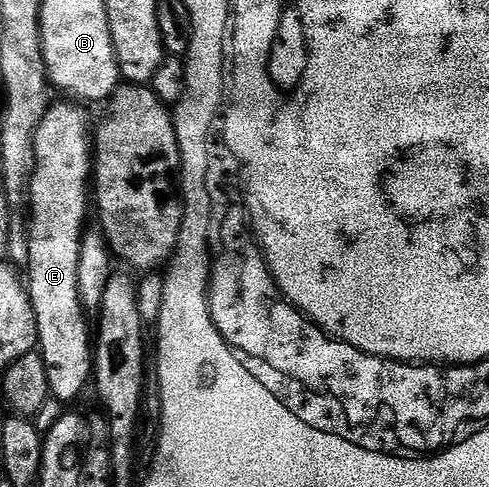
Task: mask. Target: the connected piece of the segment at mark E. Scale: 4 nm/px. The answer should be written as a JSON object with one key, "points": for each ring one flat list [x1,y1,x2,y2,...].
{"points":[[56,104,49,105,48,111,46,112,46,116,42,120,42,124,38,128,38,132,36,133,36,171,32,174,32,180,30,183,30,229,28,231,28,264,26,267,26,273,28,273,28,280,26,278,26,291,28,294,29,300,32,302,32,311,34,312,34,316,36,317,36,341,38,343,38,352,41,356,44,357,44,362,48,365,46,368,46,380,48,381,48,392,49,395,53,399,56,398,60,402,72,402,75,400,76,397,79,396,80,393,83,392,84,389,89,389,90,383,93,381,94,378,94,342,93,339,90,337,90,330,88,334,88,330,84,327,84,317,86,317,85,311,82,309,80,305,80,293,78,292,78,256,80,255,80,240,81,237,86,229,86,223,84,223,84,213,87,210,90,210,90,126,88,130,88,118,86,115,83,114,81,107,76,104,68,104,72,106,56,106]]}

